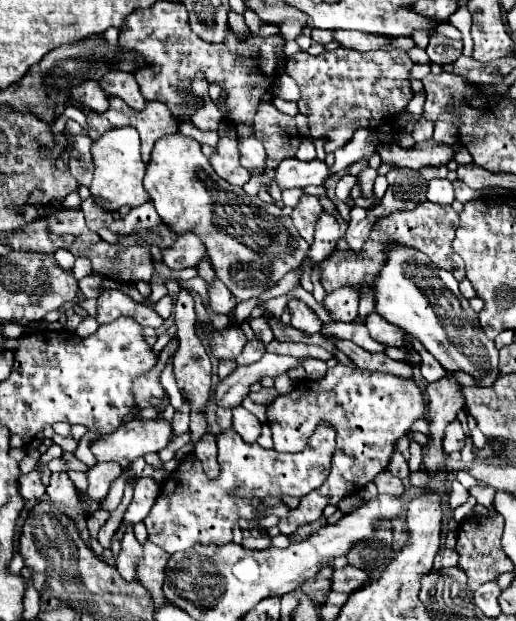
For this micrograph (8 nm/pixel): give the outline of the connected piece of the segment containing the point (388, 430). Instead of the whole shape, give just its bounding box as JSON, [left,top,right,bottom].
[266,363,426,535]

